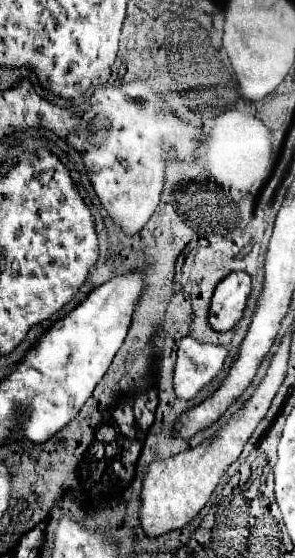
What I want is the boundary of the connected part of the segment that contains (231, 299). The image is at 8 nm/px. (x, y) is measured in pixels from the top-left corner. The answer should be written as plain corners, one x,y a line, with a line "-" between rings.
232,271
228,277
224,277
218,283
210,305
212,329
228,331
242,319
246,301
252,291
250,281
252,279
246,271

